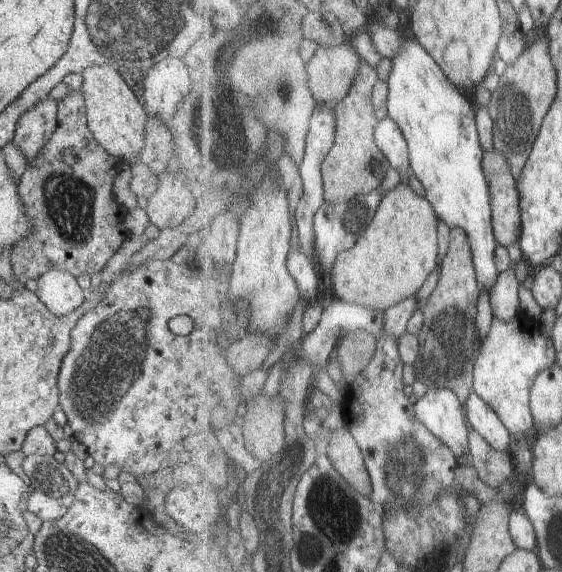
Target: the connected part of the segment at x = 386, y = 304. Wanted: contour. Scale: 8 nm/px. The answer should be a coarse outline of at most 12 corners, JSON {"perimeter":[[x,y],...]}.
{"perimeter":[[401,182],[340,254],[337,296],[383,312],[440,268],[431,199]]}

